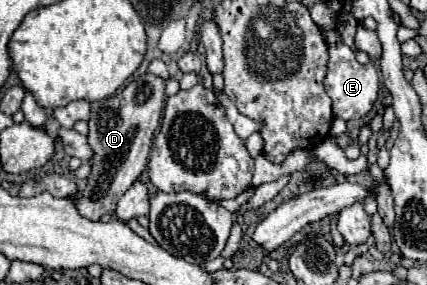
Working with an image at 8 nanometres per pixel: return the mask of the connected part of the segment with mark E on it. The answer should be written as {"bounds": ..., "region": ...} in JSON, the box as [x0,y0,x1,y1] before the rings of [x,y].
{"bounds":[325,44,379,120],"region":[[[343,44],[343,46],[331,46],[329,48],[329,72],[325,76],[325,92],[333,100],[333,116],[343,120],[363,118],[373,110],[373,104],[379,94],[379,82],[377,82],[377,70],[369,64],[359,64],[355,60],[355,54]]]}

